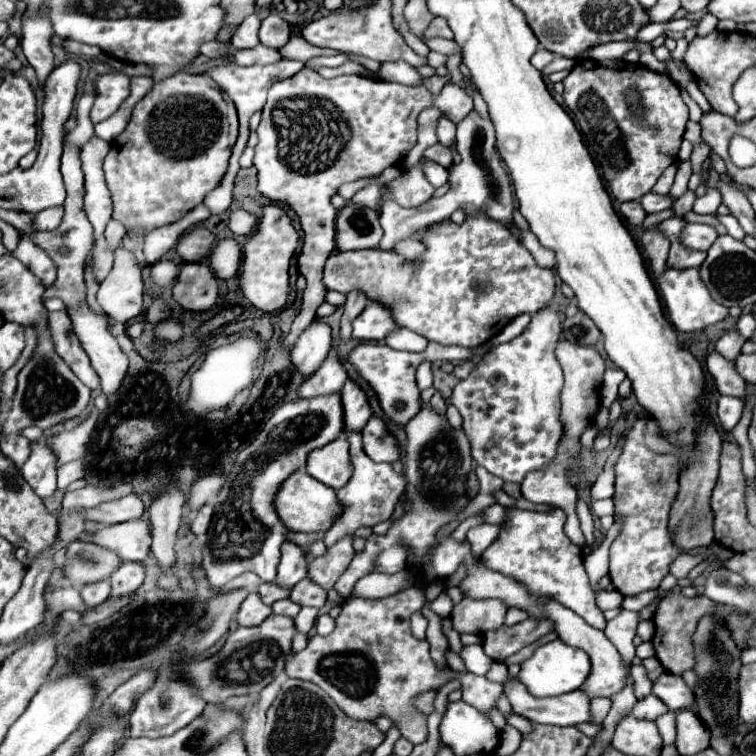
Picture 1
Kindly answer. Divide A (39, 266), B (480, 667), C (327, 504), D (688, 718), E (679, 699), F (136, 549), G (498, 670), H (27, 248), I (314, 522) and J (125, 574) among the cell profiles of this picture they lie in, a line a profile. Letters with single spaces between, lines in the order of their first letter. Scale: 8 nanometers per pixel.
A H
B
C I
D
E
F
G
J

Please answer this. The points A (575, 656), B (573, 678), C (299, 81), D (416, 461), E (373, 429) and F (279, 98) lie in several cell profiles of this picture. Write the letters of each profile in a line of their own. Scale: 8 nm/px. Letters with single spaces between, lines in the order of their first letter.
A B
C F
D
E

